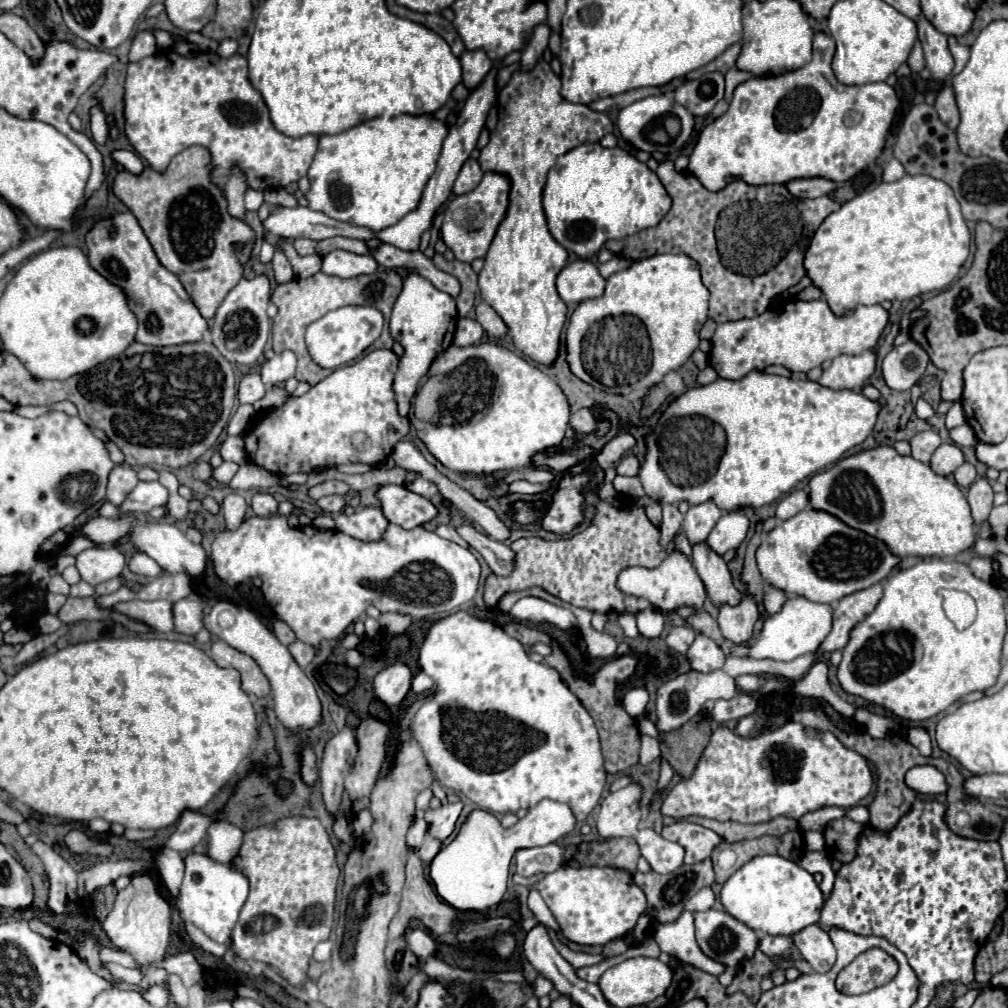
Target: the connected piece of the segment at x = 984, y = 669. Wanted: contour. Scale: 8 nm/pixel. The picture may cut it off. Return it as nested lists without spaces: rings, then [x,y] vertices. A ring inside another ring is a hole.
[[[922,559],[914,567],[890,575],[884,583],[884,597],[876,609],[860,621],[844,647],[844,657],[838,667],[838,681],[846,693],[860,695],[874,705],[880,705],[894,715],[908,721],[924,721],[946,711],[956,699],[992,687],[1000,675],[1002,641],[1006,635],[1006,599],[992,583],[978,579],[968,565],[958,561]],[[938,589],[958,589],[974,597],[978,605],[976,621],[966,629],[958,631],[942,609],[942,597]]]

